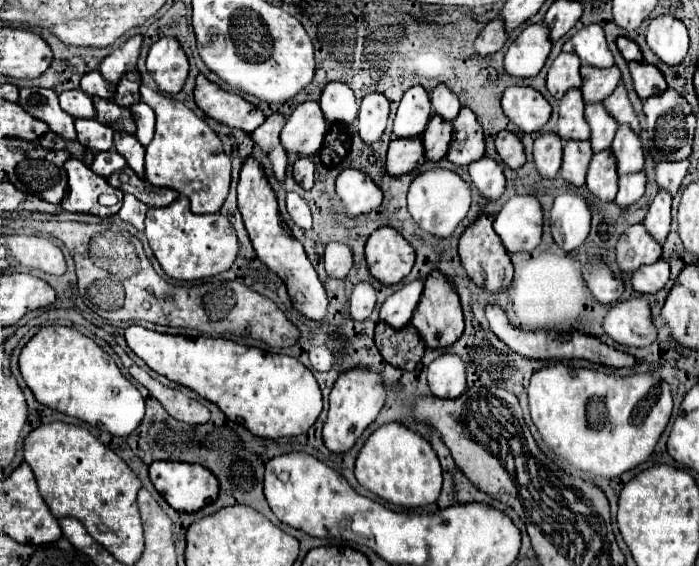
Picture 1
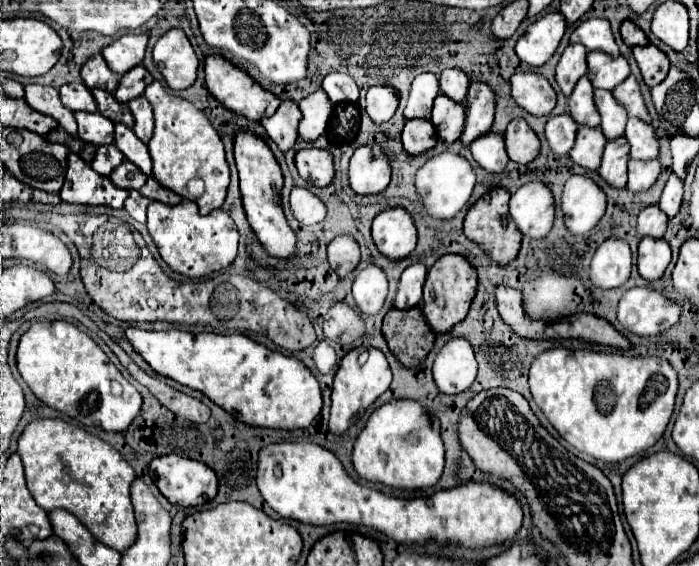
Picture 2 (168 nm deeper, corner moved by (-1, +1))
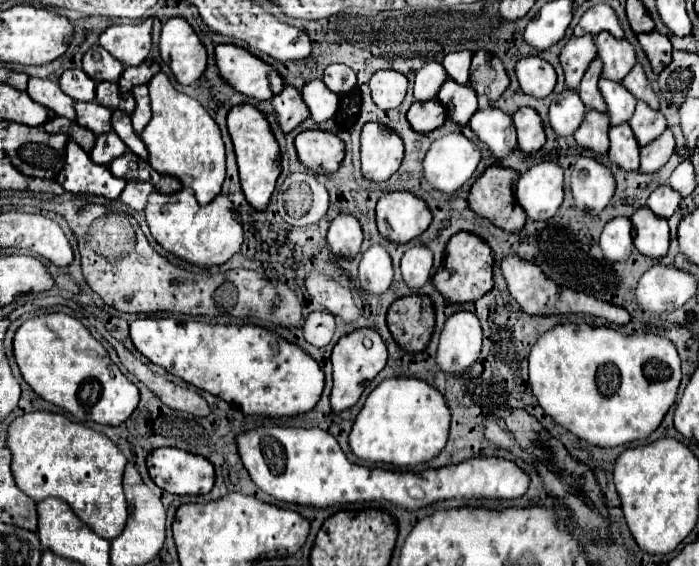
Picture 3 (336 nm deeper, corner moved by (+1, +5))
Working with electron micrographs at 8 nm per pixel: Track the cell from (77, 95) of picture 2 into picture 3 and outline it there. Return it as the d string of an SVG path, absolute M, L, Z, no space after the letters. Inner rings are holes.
M66 70L60 78L60 88L74 100L92 102L96 98L94 94L96 82L90 76L86 76L82 70Z

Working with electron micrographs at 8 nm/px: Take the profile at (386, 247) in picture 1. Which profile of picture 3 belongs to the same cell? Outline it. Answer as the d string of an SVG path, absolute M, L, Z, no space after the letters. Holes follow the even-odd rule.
M390 192L378 200L378 232L394 244L408 244L430 226L430 210L410 192Z

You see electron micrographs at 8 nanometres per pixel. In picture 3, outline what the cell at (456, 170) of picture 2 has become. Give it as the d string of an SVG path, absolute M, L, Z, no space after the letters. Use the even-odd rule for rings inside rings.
M448 134L432 142L424 158L424 180L434 190L452 196L474 174L480 162L478 146L464 134Z

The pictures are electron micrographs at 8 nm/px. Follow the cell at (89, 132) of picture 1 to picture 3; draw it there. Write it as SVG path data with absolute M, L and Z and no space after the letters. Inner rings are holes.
M76 102L74 108L78 114L78 120L76 120L78 126L94 132L96 136L112 130L112 124L110 124L112 110L98 106L98 102Z

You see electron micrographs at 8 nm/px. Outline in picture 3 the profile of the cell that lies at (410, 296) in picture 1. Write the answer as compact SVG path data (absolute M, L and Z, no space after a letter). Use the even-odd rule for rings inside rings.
M424 246L408 248L402 256L402 280L406 286L422 288L432 272L432 254Z

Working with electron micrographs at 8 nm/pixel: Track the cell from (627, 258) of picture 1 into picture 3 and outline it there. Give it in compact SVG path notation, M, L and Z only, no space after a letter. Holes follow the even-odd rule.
M660 186L658 190L654 190L648 198L648 208L654 212L654 216L658 218L670 218L674 214L674 210L680 206L682 196L674 194L674 190L670 190L670 186Z

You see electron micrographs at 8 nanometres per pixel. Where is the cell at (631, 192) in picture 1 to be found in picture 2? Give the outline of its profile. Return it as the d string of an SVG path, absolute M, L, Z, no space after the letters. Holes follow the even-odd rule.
M654 158L652 162L640 162L640 160L630 160L628 164L628 184L626 188L630 192L642 192L642 190L648 190L658 174L662 170L662 164L658 158Z

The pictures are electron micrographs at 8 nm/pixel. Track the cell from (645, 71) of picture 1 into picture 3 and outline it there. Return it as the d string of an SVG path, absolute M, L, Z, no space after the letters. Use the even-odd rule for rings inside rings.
M654 30L650 34L638 34L638 42L640 42L640 46L642 46L654 74L660 74L672 60L670 40Z

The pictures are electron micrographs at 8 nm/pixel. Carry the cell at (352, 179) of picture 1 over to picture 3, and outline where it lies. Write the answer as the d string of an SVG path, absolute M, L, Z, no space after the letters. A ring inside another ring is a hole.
M370 122L362 128L360 136L360 166L368 182L386 182L404 158L404 146L396 132Z

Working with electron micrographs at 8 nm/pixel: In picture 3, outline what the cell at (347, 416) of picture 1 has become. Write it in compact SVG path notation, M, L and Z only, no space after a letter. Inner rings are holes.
M356 330L348 336L342 336L338 340L338 344L332 350L332 366L334 366L334 386L332 386L332 394L330 394L330 406L332 412L344 412L350 410L362 396L364 388L380 374L380 370L386 366L386 346L382 342L382 338L378 336L378 332L374 330ZM364 338L372 338L372 346L366 348L364 346Z

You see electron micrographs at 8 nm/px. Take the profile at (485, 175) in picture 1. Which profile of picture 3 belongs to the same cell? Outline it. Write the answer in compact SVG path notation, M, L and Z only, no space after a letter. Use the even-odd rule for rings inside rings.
M480 108L468 122L476 138L488 146L494 160L506 158L516 148L516 130L512 116L502 114L498 108Z

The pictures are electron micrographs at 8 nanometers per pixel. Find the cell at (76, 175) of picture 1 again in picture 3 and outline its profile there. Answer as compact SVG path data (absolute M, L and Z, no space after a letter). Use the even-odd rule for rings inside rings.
M68 142L66 146L66 164L58 174L56 182L72 194L94 194L104 196L108 200L116 200L126 182L122 178L114 178L108 166L94 164L90 156L76 144Z

